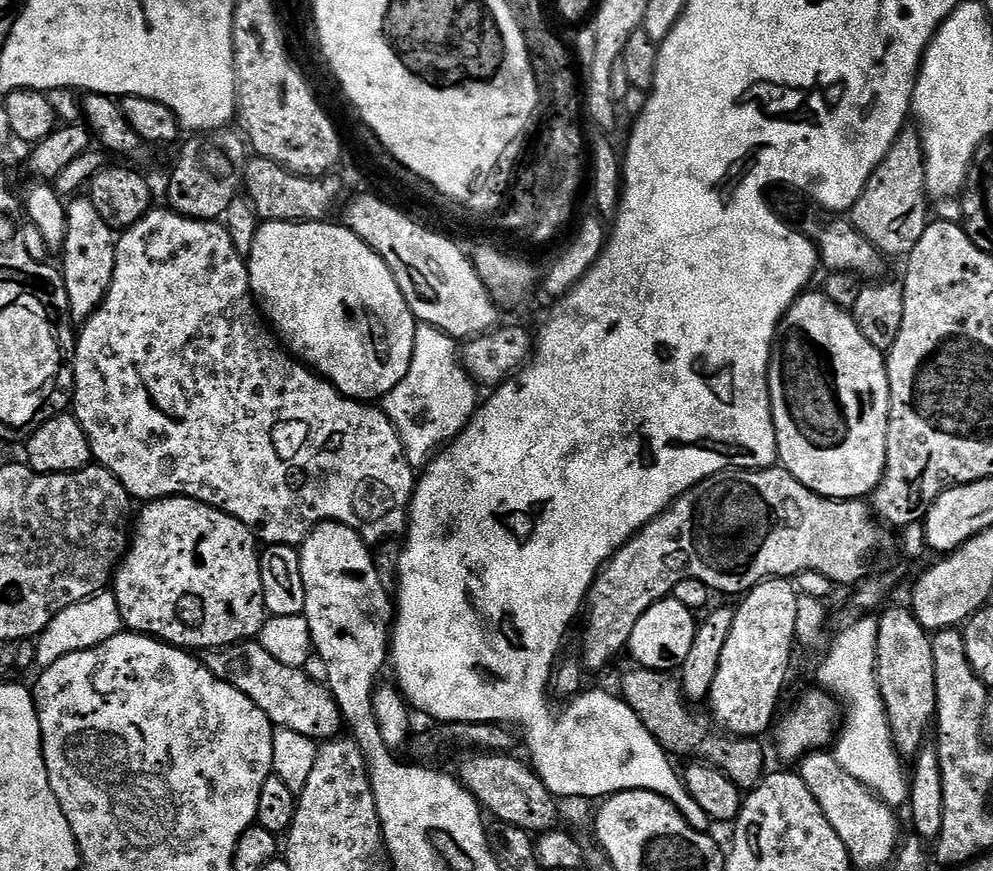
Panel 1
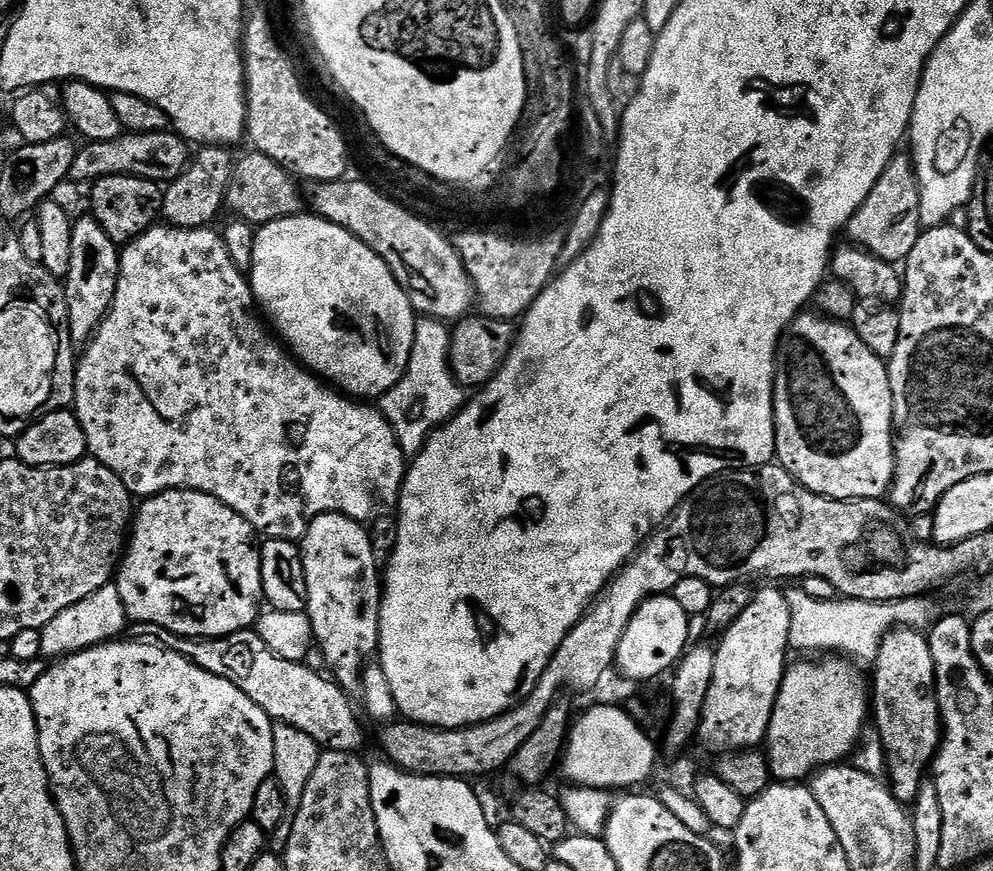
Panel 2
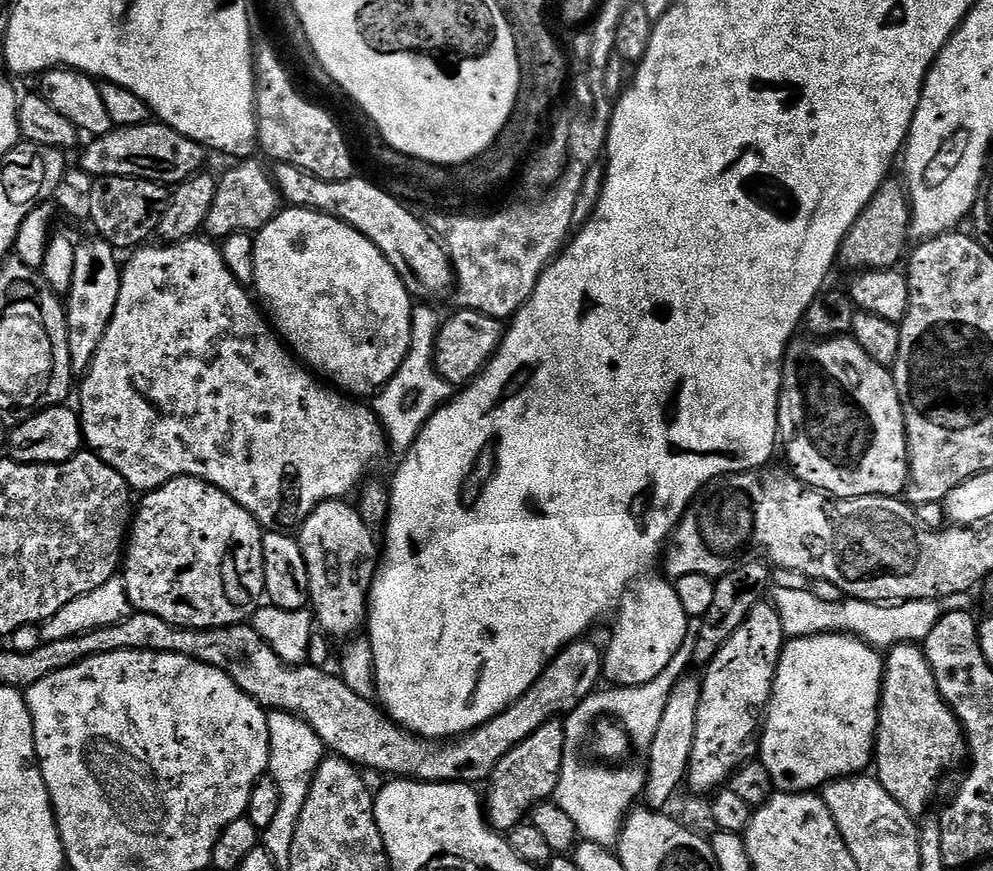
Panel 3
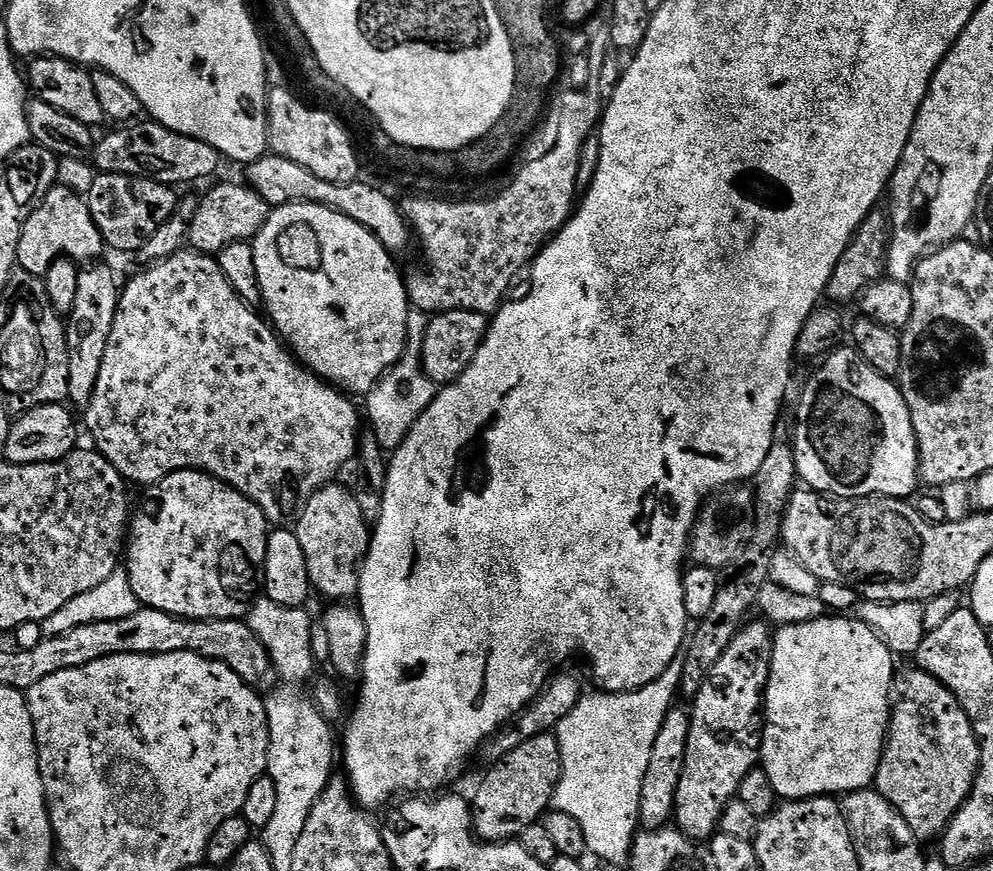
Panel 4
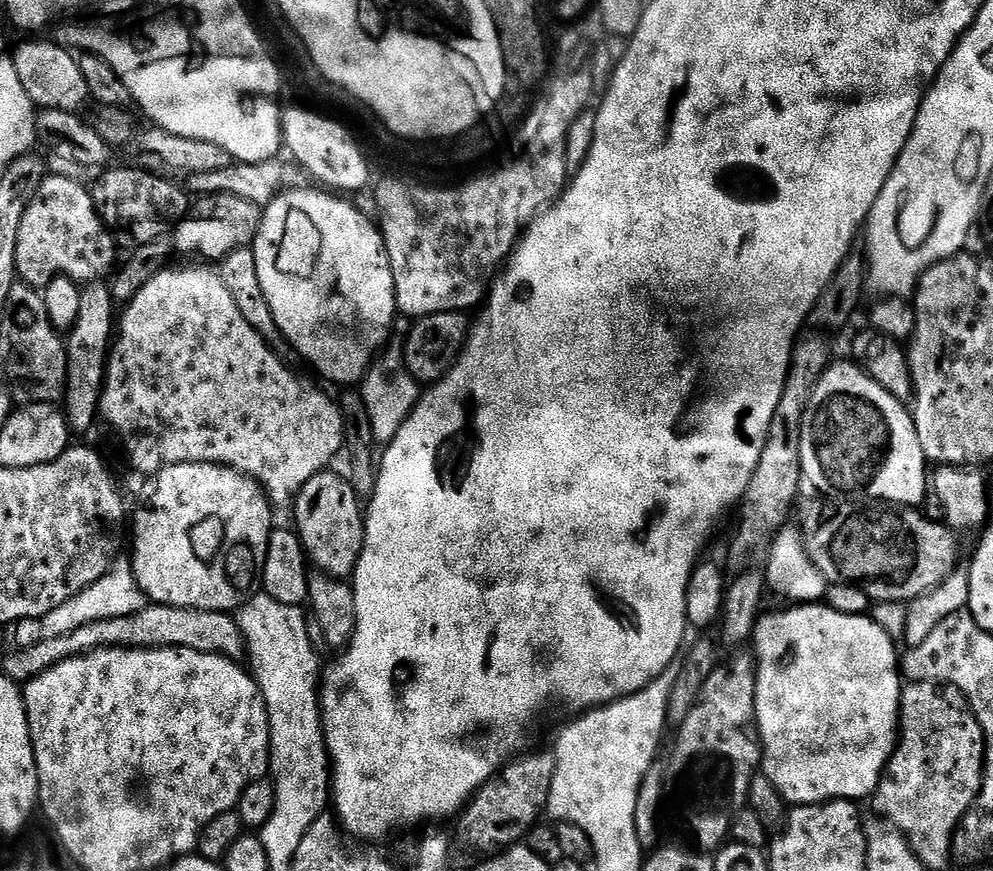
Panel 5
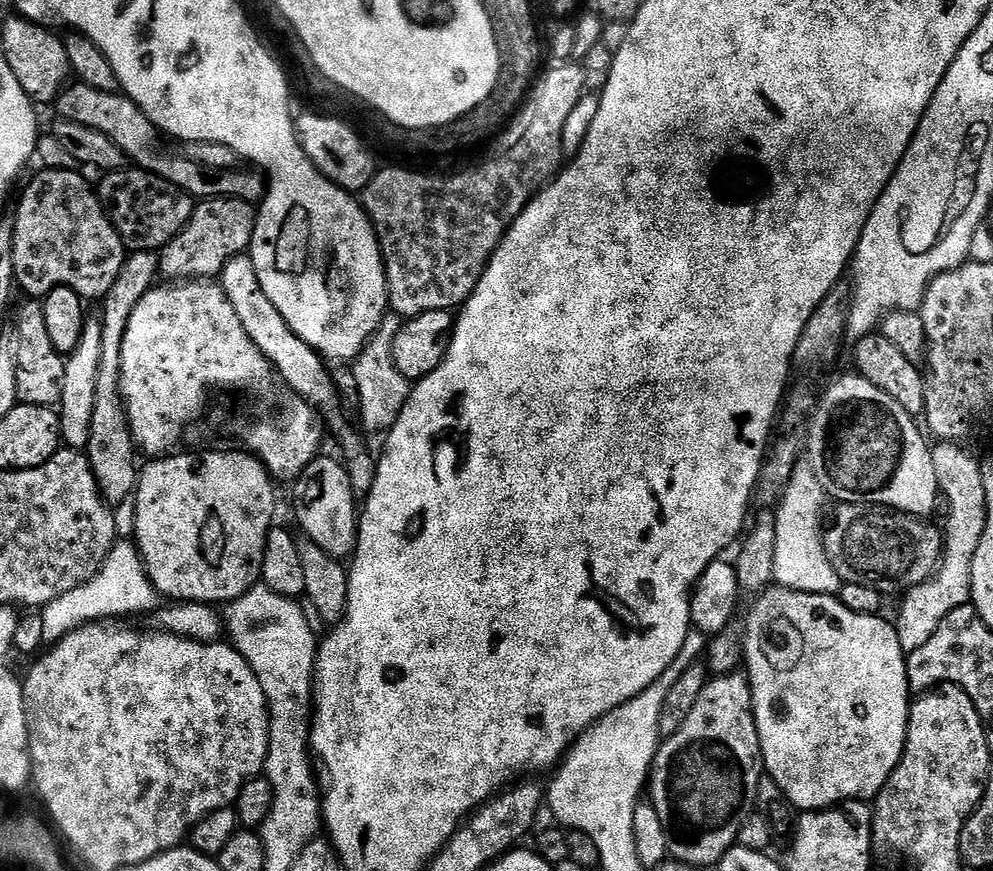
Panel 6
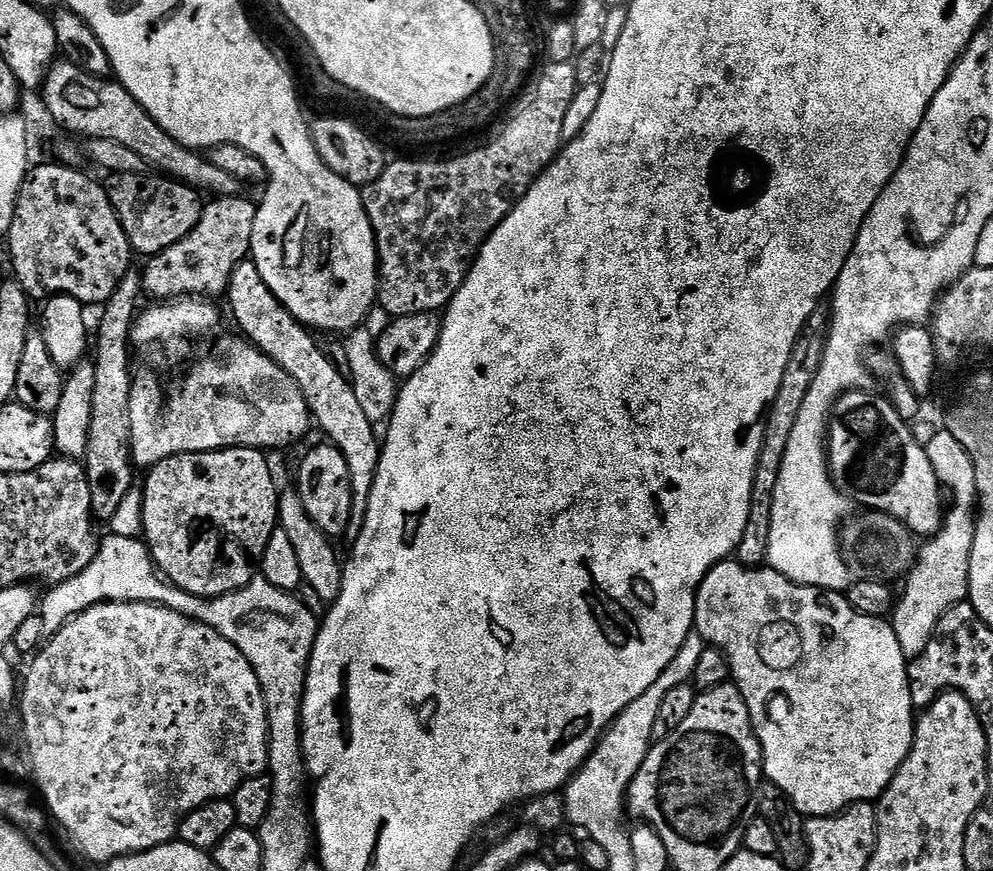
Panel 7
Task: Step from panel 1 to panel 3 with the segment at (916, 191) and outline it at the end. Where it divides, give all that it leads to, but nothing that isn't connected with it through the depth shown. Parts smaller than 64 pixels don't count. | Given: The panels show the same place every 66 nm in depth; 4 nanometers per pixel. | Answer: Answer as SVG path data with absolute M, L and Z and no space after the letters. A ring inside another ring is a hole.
M889 178L870 198L866 210L858 214L854 226L846 234L840 247L839 263L851 270L895 269L905 255L904 246L910 241L912 209L908 206L908 193L899 179Z

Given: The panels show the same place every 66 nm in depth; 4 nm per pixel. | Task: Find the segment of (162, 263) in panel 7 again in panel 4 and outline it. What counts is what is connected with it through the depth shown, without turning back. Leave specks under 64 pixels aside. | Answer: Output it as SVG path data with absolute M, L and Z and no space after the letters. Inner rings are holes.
M247 183L220 184L199 197L196 212L188 223L187 247L193 252L219 254L236 240L251 241L268 221L270 205Z

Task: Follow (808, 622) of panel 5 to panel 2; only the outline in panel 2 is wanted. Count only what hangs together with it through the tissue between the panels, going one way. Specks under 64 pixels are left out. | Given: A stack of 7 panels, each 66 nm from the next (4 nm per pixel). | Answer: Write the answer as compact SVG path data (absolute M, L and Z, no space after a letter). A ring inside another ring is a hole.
M828 654L825 660L800 660L789 663L787 665L784 677L780 683L780 689L778 690L778 698L776 699L776 705L772 711L772 717L770 718L770 726L768 727L768 734L766 737L766 755L768 757L768 766L772 770L773 777L780 782L804 782L811 777L812 773L817 768L824 768L828 764L839 764L847 761L848 756L852 752L852 747L856 744L856 739L860 736L860 731L864 728L864 719L869 719L870 716L870 696L866 691L866 680L856 673L857 665L853 663L851 659L841 658L836 654Z

